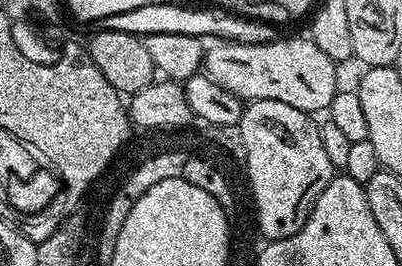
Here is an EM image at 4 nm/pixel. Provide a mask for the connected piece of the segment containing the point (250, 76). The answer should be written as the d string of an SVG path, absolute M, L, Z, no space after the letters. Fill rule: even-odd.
M281 36L276 42L254 46L225 40L206 49L203 70L211 80L215 80L215 84L227 88L227 92L239 99L279 100L283 104L291 104L291 108L306 112L328 111L339 89L338 63L330 60L308 36Z

